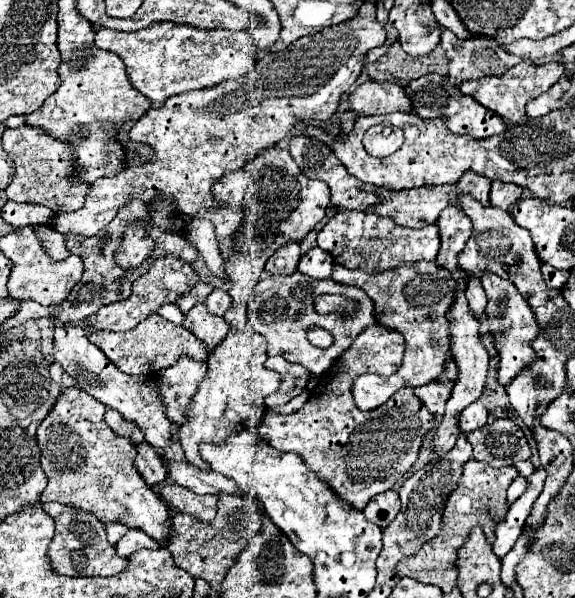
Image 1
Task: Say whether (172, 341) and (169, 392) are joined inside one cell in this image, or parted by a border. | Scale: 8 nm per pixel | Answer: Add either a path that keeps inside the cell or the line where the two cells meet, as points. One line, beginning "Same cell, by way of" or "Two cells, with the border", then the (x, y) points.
Two cells, with the border (156, 376), (160, 370), (173, 366), (178, 361), (178, 358), (183, 355), (197, 361), (207, 361)

